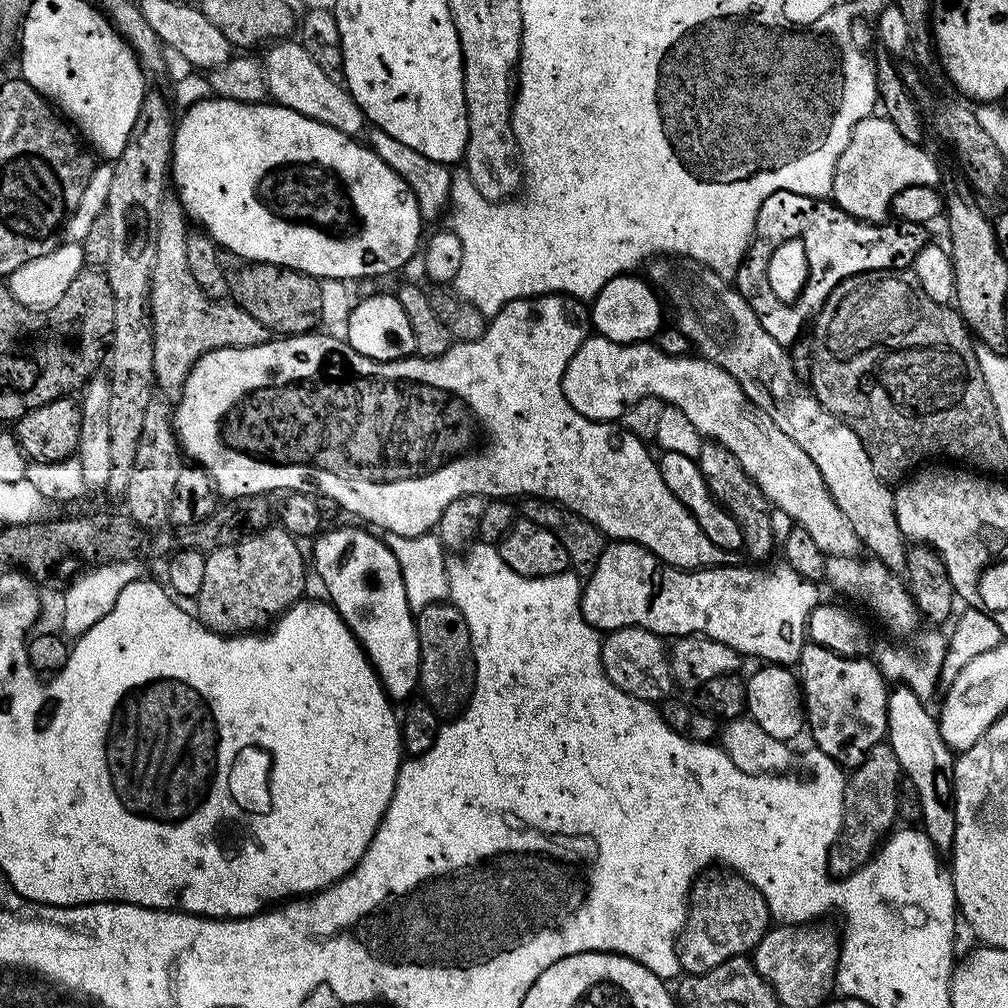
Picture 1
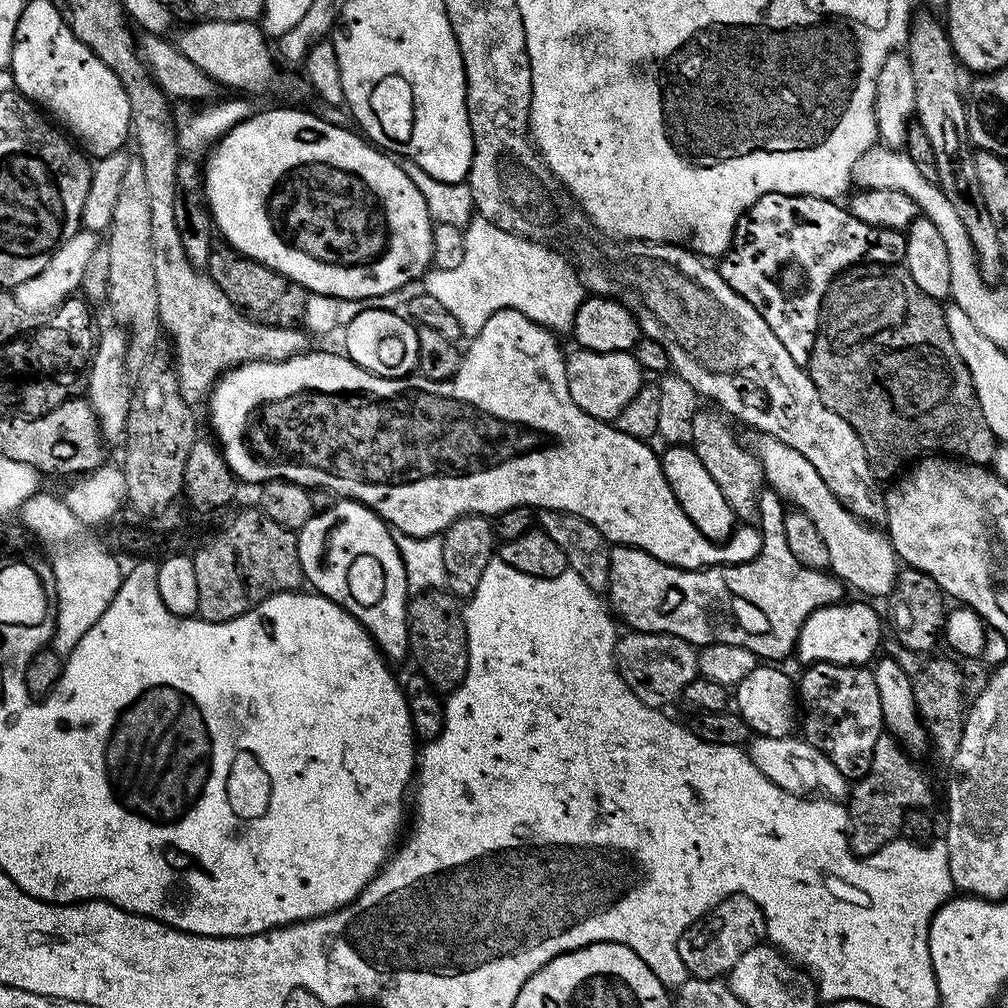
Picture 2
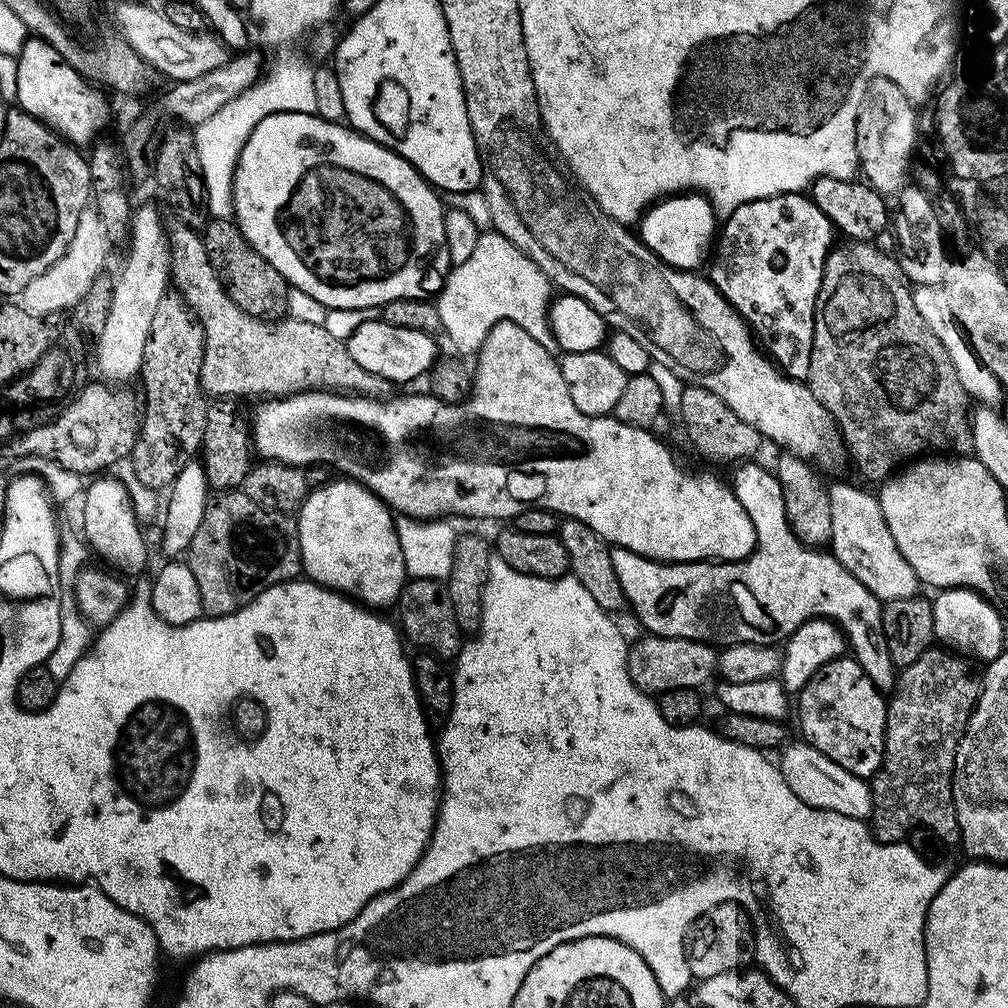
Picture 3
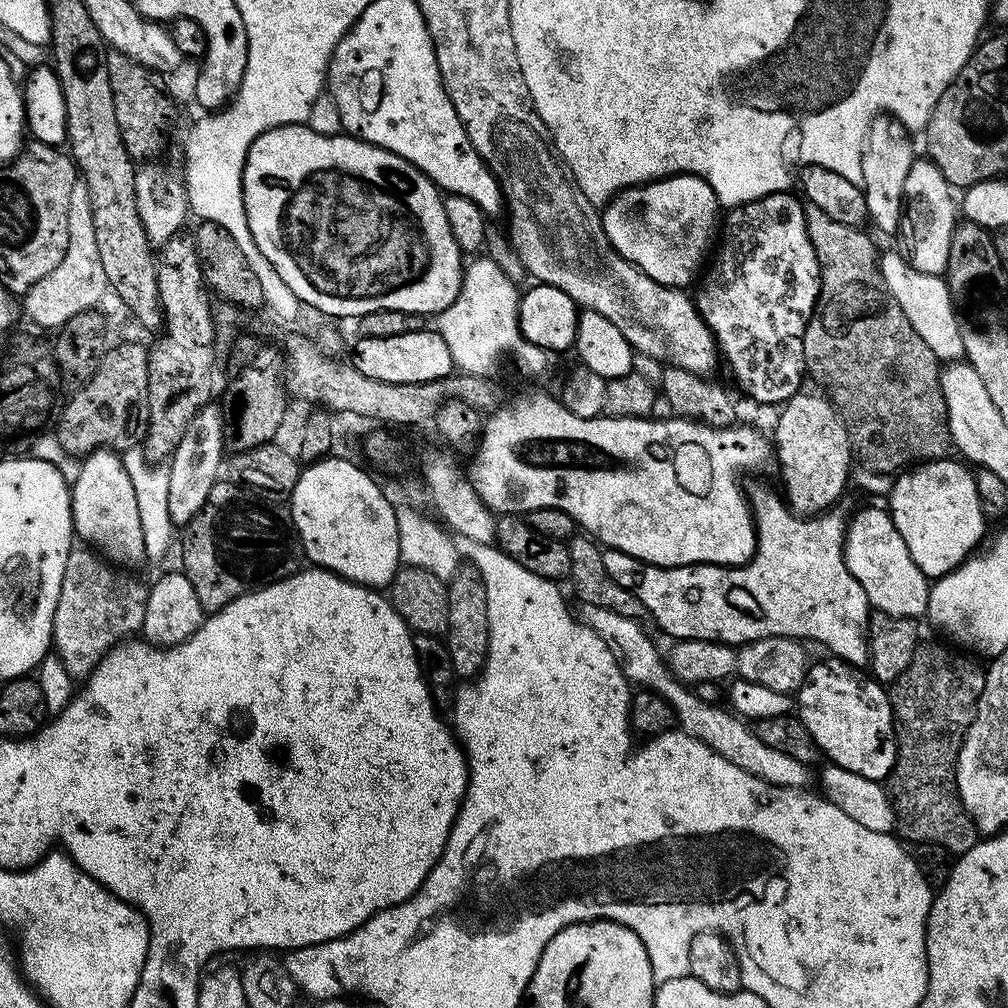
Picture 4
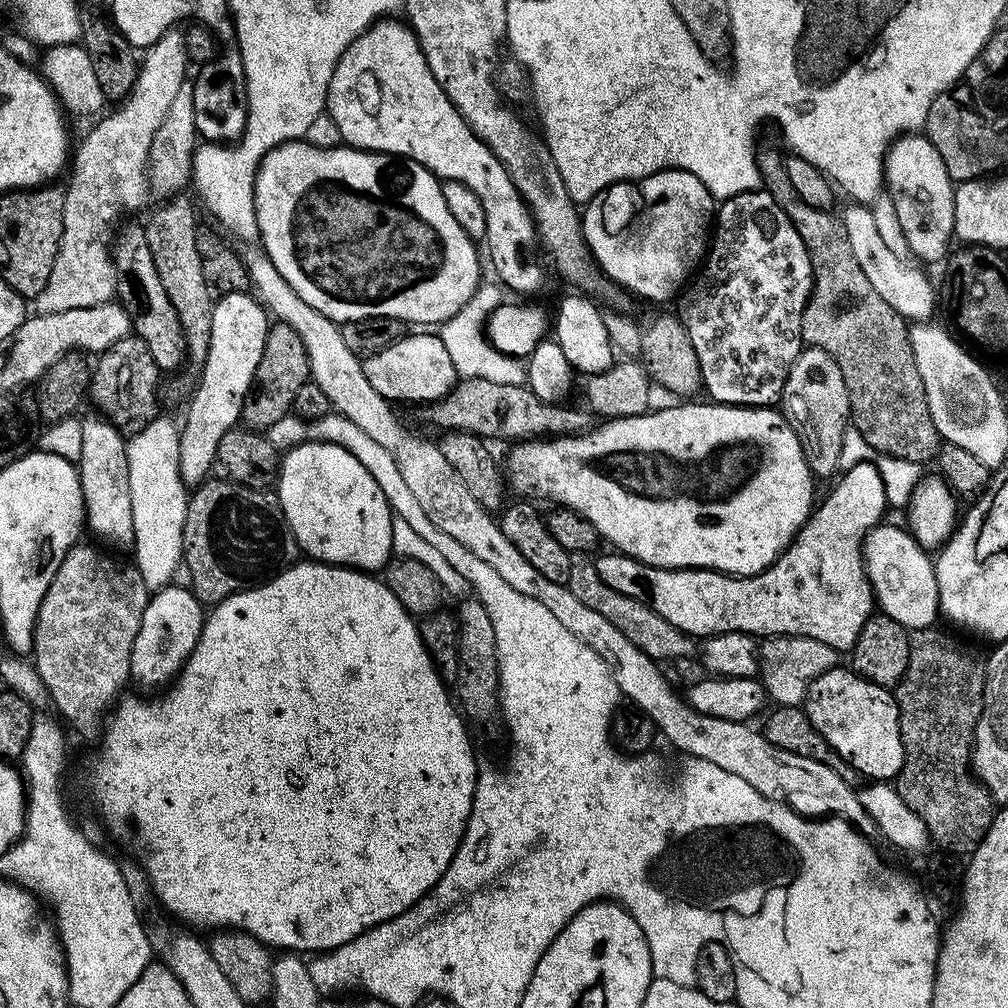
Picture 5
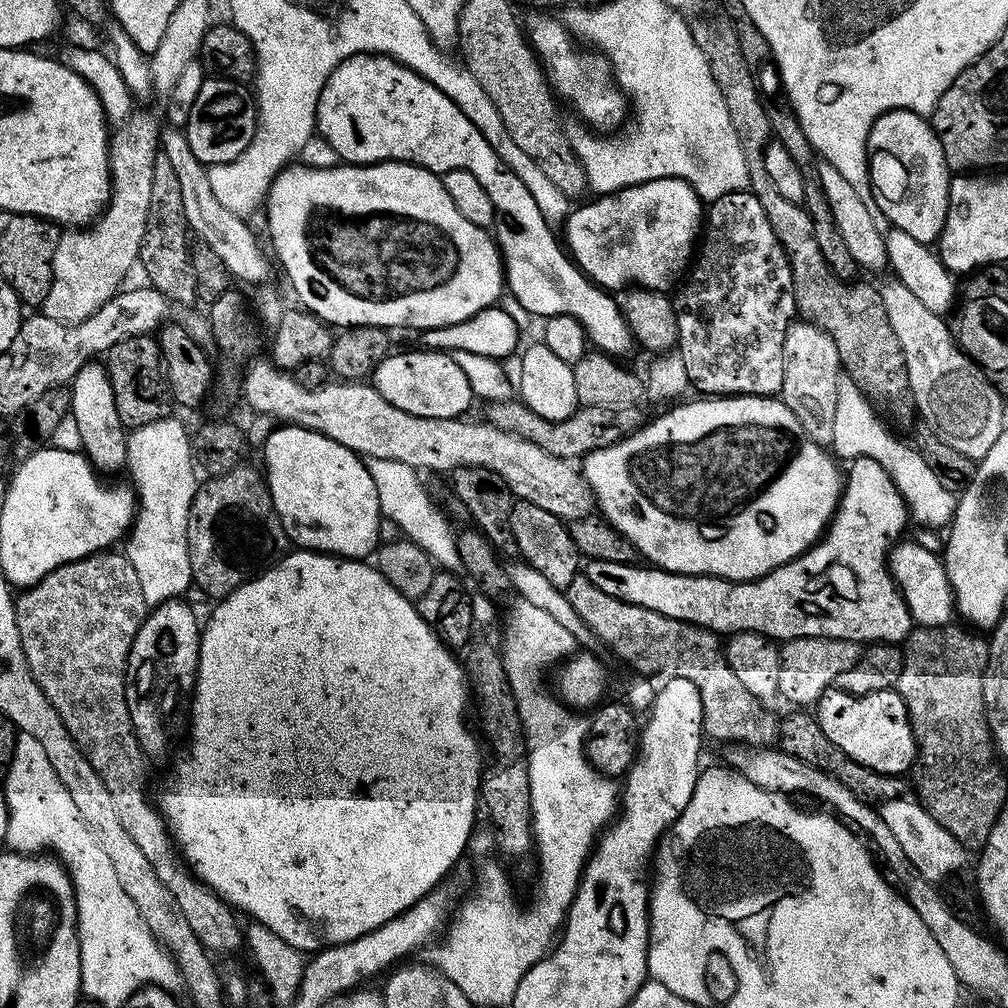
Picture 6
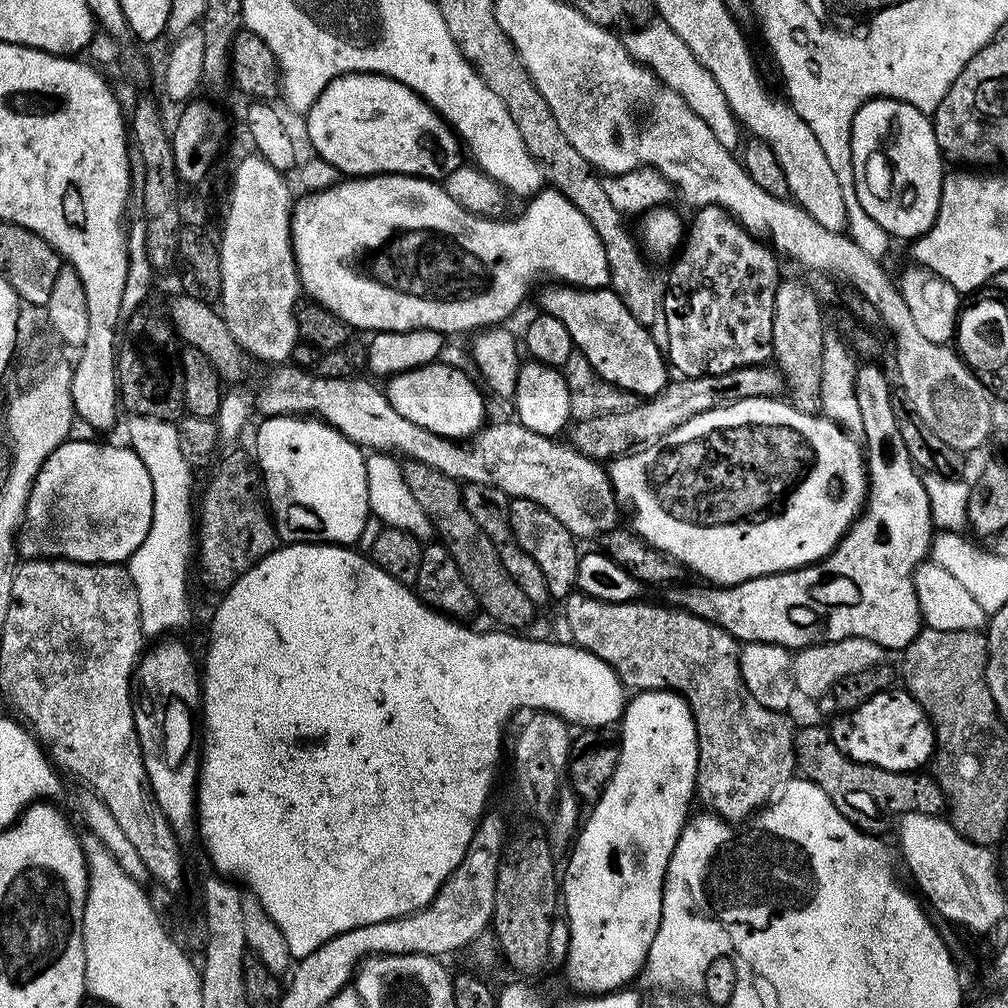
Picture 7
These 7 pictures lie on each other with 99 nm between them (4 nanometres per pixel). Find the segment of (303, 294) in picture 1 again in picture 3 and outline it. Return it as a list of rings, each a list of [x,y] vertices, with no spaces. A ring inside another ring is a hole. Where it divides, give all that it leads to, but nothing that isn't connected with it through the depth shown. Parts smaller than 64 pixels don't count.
[[[209,219],[202,229],[202,239],[206,246],[206,258],[210,258],[210,266],[214,266],[218,282],[222,282],[226,294],[239,308],[260,320],[278,320],[285,315],[286,297],[290,292],[288,281],[278,274],[278,270],[274,270],[274,266],[270,266],[266,258],[256,253],[254,246],[250,246],[235,219]]]

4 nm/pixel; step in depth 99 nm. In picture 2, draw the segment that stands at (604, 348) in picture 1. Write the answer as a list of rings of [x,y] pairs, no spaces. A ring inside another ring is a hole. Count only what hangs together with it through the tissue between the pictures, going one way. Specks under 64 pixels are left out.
[[[588,348],[569,351],[566,356],[570,398],[596,420],[615,421],[616,416],[638,394],[646,376],[632,352],[591,352]],[[753,435],[750,447],[764,467],[764,479],[771,491],[777,492],[785,501],[793,500],[795,507],[805,512],[818,526],[826,547],[830,550],[830,572],[849,589],[857,588],[868,596],[887,597],[896,584],[898,557],[892,548],[892,541],[879,527],[859,520],[843,502],[822,482],[818,470],[798,454],[786,442],[773,436]],[[852,587],[852,588],[851,588]]]

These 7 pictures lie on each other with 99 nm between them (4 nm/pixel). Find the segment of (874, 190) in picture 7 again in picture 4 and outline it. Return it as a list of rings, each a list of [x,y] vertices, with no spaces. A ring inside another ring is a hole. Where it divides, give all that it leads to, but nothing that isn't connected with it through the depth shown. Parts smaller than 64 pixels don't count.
[[[927,158],[913,159],[910,174],[906,174],[902,228],[905,233],[908,231],[906,258],[922,274],[944,276],[948,271],[950,238],[958,223],[958,204],[952,201],[952,195],[952,185],[936,164]]]

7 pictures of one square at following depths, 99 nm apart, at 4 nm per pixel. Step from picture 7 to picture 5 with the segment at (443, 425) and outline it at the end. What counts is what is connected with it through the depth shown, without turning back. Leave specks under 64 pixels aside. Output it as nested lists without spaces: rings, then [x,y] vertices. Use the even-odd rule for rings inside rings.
[[[420,330],[417,336],[405,334],[398,342],[394,342],[390,346],[386,346],[386,350],[378,350],[373,356],[363,357],[363,365],[366,379],[370,382],[370,386],[374,387],[381,399],[390,402],[396,400],[404,400],[406,402],[414,402],[414,404],[432,403],[440,400],[447,394],[452,387],[458,383],[458,377],[454,370],[454,362],[450,362],[450,354],[446,350],[446,346],[442,346],[439,335],[430,333],[428,330]]]

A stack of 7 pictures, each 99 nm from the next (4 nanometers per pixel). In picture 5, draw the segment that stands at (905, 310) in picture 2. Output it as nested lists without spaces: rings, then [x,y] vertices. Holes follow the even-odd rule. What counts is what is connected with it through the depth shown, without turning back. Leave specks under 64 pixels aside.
[[[761,143],[757,147],[756,169],[760,172],[763,187],[776,199],[778,206],[786,210],[790,222],[794,222],[794,230],[798,230],[810,254],[812,293],[802,314],[803,343],[826,350],[826,354],[838,362],[838,370],[842,370],[842,378],[846,378],[846,390],[852,407],[851,427],[857,428],[877,453],[921,466],[927,465],[927,460],[928,463],[935,461],[936,451],[942,441],[930,418],[922,374],[918,374],[918,362],[914,362],[914,350],[908,337],[909,325],[903,316],[896,313],[894,306],[890,306],[890,302],[878,298],[874,286],[870,286],[866,274],[862,274],[862,266],[858,266],[858,258],[854,258],[854,250],[850,248],[843,219],[839,215],[831,216],[831,211],[815,208],[810,206],[810,202],[802,202],[802,198],[798,198],[798,190],[790,186],[784,160],[774,145]]]

